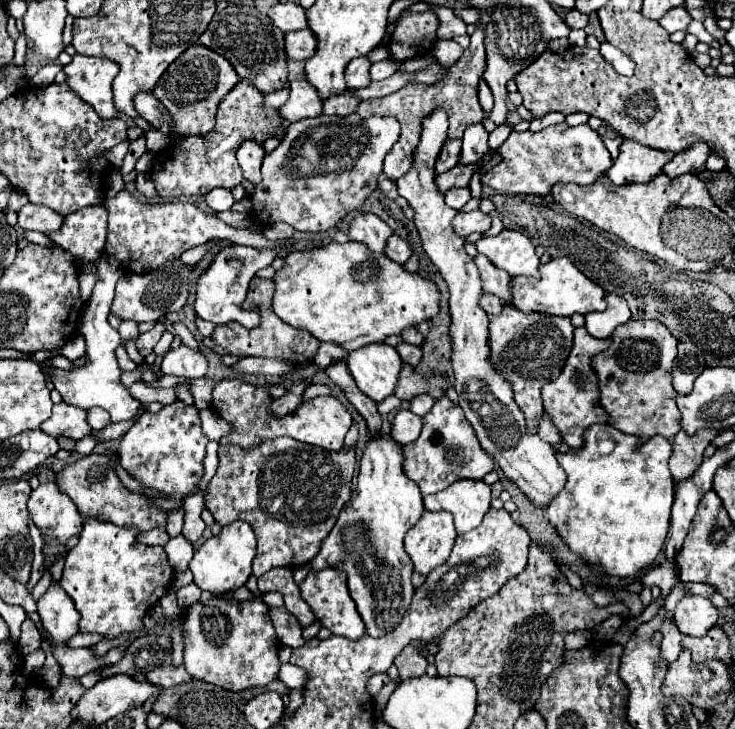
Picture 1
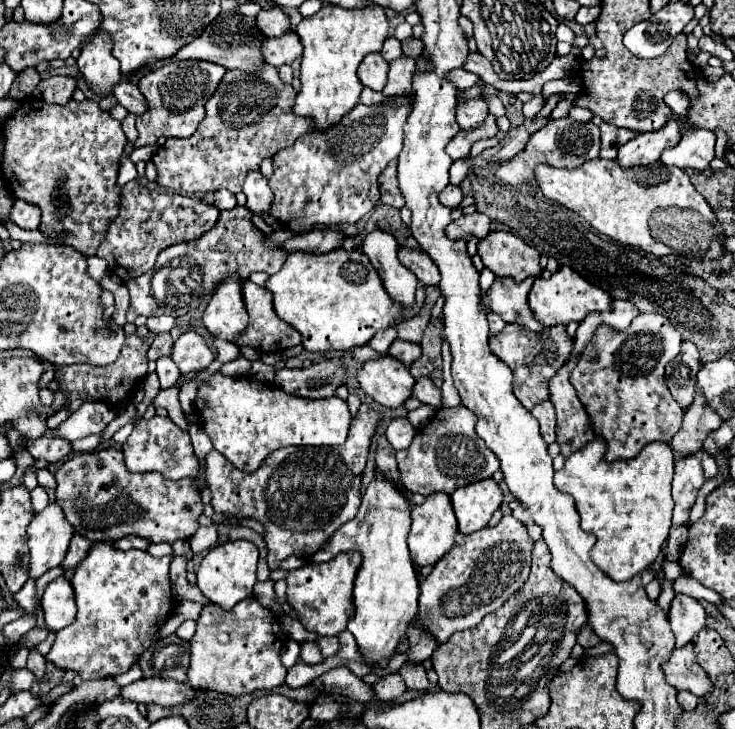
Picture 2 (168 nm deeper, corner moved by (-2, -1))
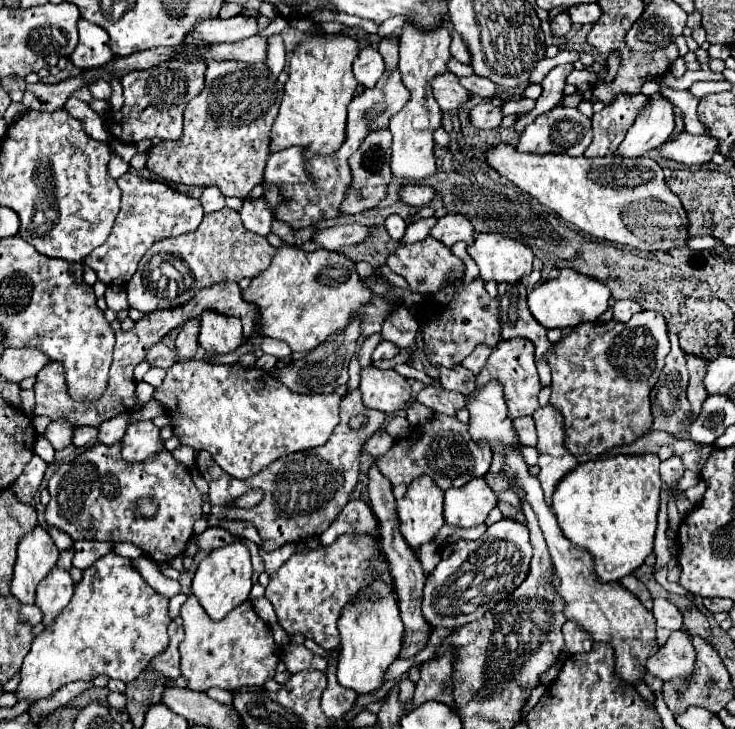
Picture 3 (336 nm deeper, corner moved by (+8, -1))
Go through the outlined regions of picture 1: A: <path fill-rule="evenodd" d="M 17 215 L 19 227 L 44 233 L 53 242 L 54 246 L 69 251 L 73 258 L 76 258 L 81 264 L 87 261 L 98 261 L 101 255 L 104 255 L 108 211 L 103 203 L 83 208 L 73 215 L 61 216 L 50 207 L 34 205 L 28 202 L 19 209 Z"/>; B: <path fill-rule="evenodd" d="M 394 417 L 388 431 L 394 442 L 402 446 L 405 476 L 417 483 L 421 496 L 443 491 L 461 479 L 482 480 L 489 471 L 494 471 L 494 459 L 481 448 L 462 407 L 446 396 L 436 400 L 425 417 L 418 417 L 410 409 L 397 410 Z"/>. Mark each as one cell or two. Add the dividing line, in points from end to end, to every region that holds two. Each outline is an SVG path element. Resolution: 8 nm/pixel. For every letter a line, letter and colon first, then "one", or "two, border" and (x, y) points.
A: two, border (64, 216), (57, 230), (47, 230), (44, 233)
B: two, border (422, 418), (418, 436), (402, 446)

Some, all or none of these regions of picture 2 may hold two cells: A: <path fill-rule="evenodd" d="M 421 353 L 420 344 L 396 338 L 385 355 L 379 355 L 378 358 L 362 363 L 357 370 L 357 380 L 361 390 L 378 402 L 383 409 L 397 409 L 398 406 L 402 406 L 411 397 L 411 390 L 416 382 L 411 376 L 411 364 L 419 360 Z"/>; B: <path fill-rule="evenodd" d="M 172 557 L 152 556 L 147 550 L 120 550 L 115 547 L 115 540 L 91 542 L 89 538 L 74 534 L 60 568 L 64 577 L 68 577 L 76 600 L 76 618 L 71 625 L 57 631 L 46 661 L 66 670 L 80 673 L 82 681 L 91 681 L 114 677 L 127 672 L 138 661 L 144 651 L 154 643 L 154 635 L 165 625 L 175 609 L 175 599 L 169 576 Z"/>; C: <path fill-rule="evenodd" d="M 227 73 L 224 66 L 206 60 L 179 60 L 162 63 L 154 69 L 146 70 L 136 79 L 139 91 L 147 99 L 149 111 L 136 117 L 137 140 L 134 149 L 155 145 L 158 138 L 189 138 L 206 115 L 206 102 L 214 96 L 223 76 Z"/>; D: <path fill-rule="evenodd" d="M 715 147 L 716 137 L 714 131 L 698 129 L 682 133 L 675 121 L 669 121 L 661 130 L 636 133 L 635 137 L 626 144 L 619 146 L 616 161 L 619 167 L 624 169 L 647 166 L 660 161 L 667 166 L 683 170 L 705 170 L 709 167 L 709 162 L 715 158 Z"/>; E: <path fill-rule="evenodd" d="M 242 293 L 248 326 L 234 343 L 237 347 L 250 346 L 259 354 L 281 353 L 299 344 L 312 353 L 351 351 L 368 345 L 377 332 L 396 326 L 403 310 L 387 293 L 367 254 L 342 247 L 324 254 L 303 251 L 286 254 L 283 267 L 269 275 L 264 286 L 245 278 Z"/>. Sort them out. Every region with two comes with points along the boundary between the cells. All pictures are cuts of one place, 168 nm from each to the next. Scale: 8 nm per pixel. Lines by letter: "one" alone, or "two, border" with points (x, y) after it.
A: two, border (387, 353), (400, 359), (409, 367)
B: two, border (92, 543), (73, 568), (69, 578)
C: one
D: two, border (682, 133), (677, 143), (673, 147), (667, 148), (660, 155), (660, 160)
E: two, border (263, 286), (272, 295), (274, 311), (300, 334), (302, 343)

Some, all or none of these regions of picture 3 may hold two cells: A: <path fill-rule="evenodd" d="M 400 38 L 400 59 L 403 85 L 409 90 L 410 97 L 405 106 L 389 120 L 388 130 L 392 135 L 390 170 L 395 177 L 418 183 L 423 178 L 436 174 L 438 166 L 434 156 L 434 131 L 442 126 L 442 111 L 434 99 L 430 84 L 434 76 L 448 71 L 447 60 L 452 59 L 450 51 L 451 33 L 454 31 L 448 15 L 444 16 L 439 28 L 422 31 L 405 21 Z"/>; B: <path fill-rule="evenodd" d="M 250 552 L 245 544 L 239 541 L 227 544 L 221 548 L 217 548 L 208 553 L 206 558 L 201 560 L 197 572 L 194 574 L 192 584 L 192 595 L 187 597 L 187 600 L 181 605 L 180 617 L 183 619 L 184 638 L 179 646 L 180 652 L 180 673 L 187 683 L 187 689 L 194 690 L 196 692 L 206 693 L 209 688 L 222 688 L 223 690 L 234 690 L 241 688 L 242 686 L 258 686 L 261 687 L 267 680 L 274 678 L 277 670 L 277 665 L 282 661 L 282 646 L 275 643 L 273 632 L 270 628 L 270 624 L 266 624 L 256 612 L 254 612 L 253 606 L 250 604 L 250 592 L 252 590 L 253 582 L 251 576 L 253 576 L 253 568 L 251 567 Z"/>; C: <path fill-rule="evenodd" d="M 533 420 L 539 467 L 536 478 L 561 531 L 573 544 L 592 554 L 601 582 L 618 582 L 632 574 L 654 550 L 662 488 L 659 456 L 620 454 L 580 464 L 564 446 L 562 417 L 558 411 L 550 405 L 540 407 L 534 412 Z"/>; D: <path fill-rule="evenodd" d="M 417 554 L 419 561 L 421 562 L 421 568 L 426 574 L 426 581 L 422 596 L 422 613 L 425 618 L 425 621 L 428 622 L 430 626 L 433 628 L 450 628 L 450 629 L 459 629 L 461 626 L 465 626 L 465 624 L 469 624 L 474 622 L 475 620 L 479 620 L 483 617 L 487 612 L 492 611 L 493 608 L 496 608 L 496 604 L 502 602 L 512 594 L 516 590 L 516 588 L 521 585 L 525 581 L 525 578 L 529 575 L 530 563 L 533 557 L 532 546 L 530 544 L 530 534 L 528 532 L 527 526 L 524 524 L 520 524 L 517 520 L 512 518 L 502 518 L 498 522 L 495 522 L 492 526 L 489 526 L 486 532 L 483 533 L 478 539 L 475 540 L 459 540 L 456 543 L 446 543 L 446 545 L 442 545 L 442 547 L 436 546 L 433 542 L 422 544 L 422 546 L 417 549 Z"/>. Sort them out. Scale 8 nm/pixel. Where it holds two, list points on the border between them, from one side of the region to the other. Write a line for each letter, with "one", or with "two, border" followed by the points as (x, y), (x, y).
A: one
B: two, border (192, 595), (196, 597), (202, 609), (214, 620), (221, 619), (233, 607), (248, 600)
C: two, border (579, 463), (556, 486), (552, 493), (551, 506), (553, 511)
D: two, border (439, 548), (440, 559), (426, 575)

